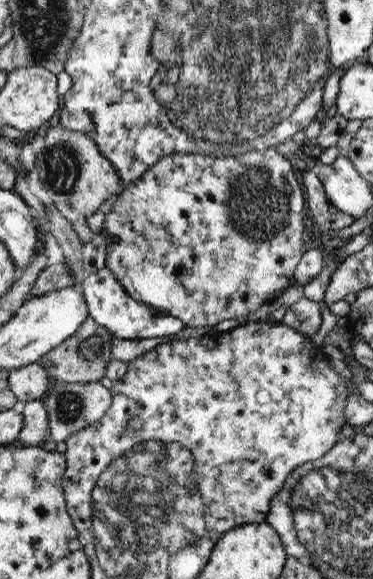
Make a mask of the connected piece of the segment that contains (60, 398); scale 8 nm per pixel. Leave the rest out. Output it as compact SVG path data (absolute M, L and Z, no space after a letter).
M99 381L85 383L60 383L57 382L48 390L48 395L43 398L48 415L49 436L58 443L66 442L67 438L76 434L85 426L99 421L107 410L111 408L114 400L111 390L104 387Z

